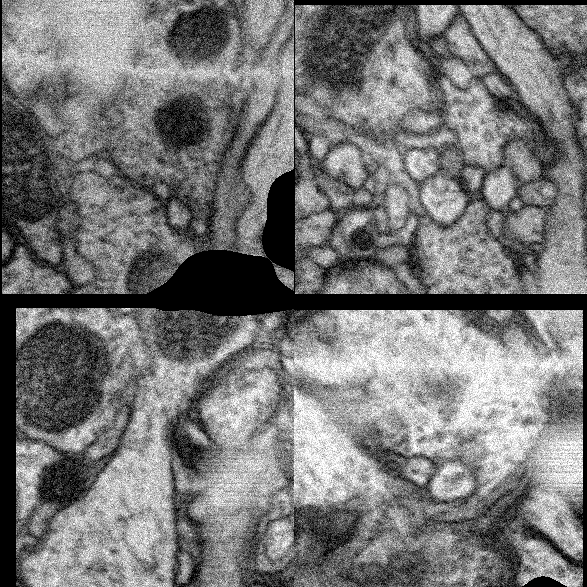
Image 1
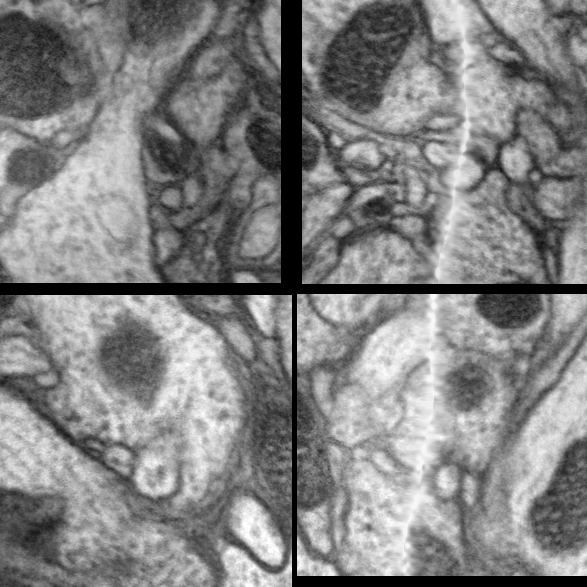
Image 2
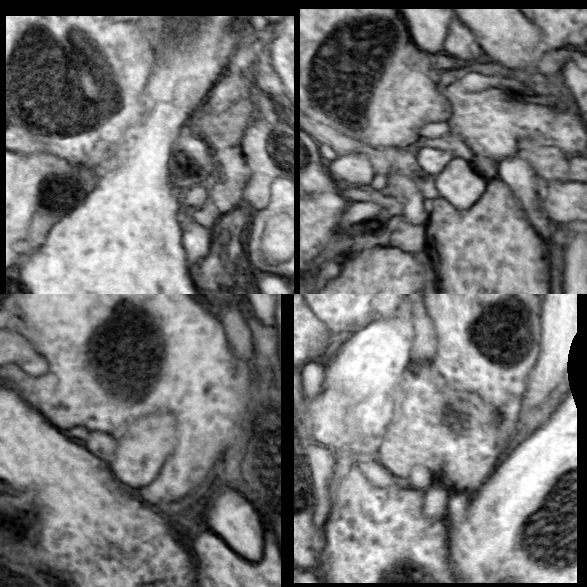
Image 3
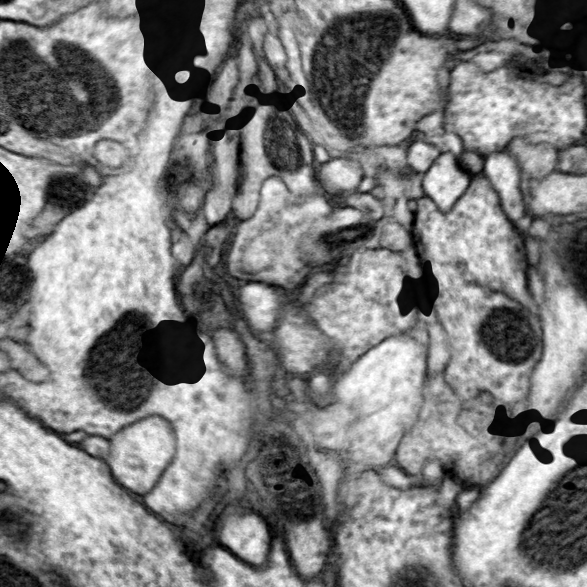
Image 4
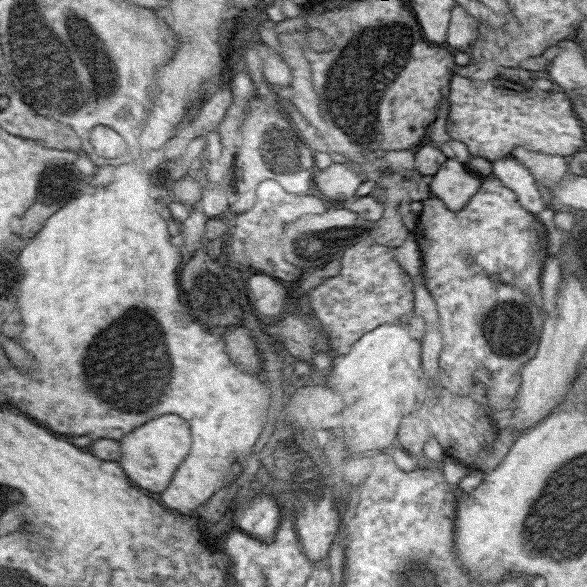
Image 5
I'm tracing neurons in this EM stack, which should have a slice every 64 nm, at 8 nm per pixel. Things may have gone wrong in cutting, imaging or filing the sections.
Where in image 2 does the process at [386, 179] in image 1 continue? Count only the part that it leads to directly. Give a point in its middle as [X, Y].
[398, 175]

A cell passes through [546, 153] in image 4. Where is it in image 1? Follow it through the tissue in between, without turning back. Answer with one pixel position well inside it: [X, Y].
[527, 166]

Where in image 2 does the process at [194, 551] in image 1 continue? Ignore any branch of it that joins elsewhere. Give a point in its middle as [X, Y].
[160, 219]

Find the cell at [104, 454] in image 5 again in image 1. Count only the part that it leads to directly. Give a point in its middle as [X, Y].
[420, 470]

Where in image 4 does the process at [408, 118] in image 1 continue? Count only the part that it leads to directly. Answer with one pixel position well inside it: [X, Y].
[432, 124]

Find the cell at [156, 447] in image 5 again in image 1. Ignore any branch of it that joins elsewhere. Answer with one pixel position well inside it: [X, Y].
[453, 482]

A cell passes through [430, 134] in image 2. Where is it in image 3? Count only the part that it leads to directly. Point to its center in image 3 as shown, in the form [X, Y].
[454, 144]

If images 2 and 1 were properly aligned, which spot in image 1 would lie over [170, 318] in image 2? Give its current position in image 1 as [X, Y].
[457, 334]

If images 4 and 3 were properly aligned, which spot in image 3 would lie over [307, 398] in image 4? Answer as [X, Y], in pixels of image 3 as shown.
[300, 387]

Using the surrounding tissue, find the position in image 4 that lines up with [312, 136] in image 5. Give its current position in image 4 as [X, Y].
[307, 127]

